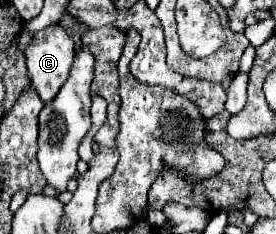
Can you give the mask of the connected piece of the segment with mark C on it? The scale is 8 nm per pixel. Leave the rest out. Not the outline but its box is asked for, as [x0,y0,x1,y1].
[25,24,77,104]

